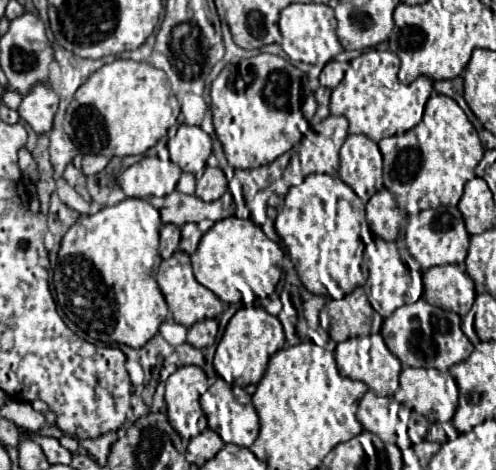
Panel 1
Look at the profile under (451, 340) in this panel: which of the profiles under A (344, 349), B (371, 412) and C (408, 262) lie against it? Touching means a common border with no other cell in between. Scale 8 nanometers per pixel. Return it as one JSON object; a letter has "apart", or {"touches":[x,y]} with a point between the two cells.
{"A":{"touches":[390,350]},"B":"apart","C":{"touches":[402,306]}}

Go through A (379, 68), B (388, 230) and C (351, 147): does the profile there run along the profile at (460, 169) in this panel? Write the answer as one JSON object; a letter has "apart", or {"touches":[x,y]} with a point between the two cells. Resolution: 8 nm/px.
{"A":{"touches":[414,126]},"B":{"touches":[395,200]},"C":{"touches":[382,164]}}

